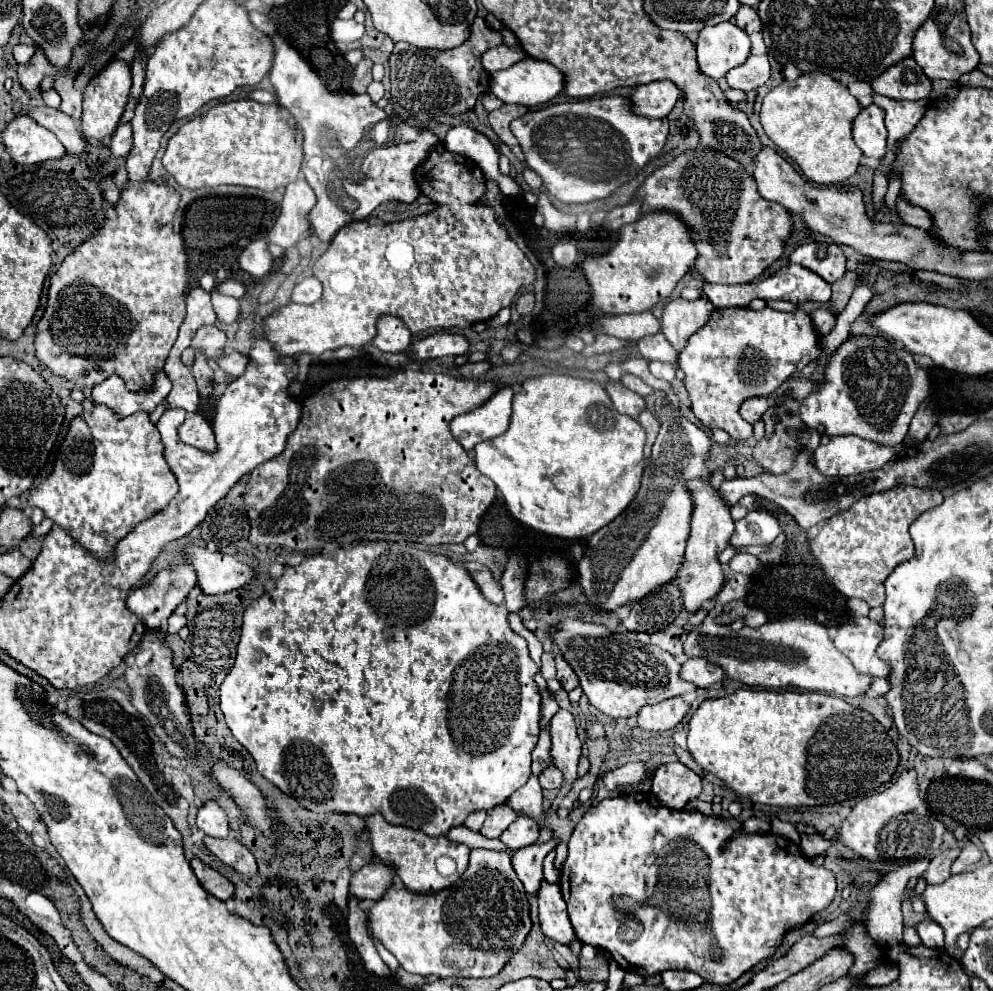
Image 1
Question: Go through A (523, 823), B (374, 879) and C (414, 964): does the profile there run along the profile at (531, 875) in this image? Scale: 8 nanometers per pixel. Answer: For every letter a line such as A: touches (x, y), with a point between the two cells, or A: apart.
A: touches (525, 846)
B: apart
C: touches (517, 875)

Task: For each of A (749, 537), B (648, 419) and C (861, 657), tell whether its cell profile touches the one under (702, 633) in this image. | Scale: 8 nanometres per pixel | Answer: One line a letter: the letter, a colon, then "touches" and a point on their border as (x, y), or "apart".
A: apart
B: apart
C: touches (850, 660)

